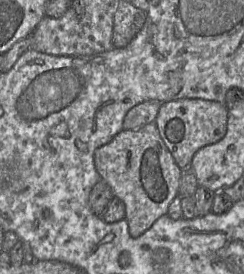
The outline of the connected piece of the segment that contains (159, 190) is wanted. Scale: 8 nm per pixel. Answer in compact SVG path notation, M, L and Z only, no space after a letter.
M155 123L121 131L108 144L95 150L94 164L113 197L124 203L125 220L133 238L142 235L155 221L166 215L169 205L179 195L182 169L161 139Z

